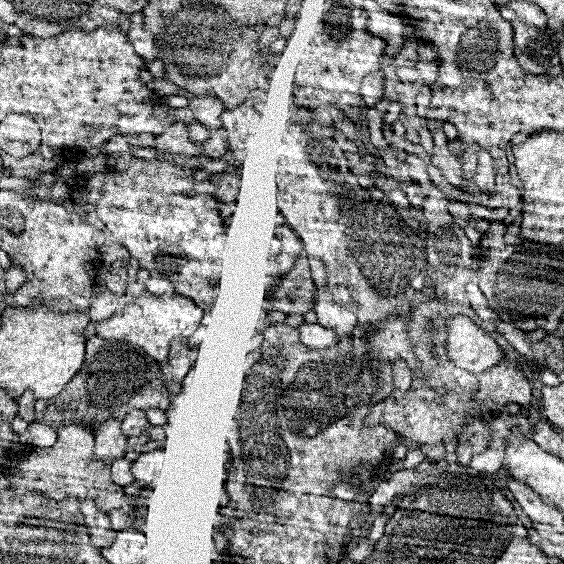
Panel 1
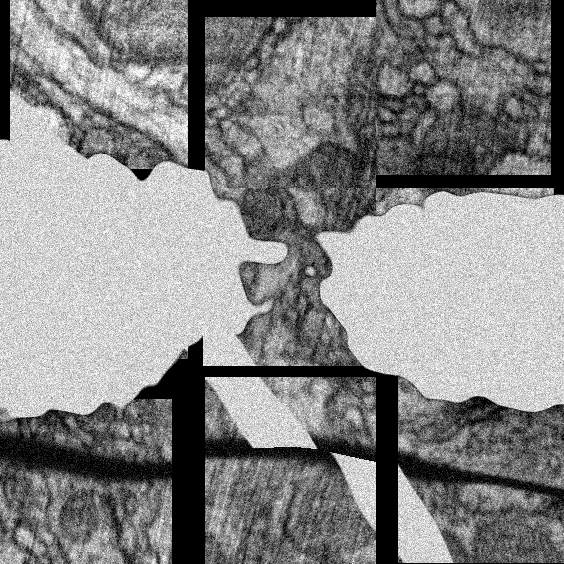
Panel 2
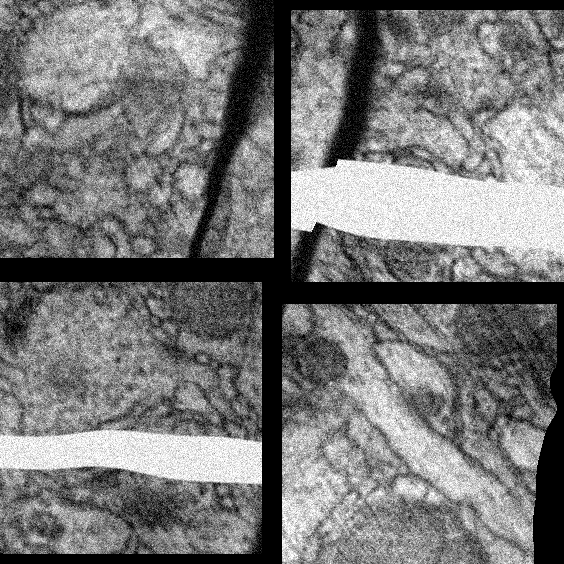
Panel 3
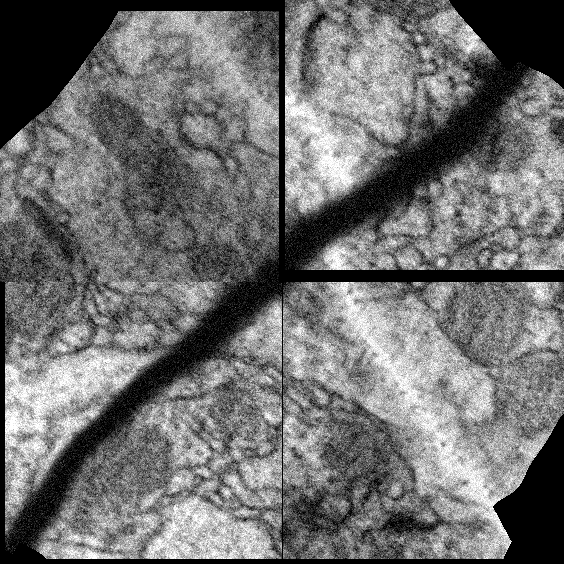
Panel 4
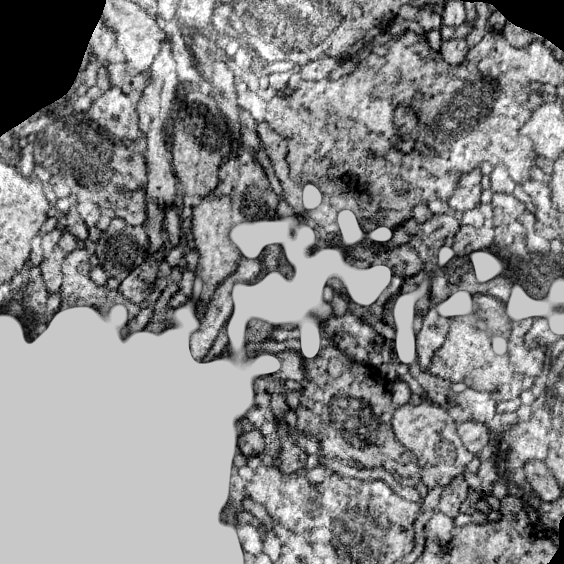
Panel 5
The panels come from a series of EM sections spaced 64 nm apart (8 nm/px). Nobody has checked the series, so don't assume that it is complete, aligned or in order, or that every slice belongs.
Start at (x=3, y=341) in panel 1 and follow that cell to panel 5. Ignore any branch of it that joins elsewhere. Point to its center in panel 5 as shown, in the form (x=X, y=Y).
(x=484, y=348)

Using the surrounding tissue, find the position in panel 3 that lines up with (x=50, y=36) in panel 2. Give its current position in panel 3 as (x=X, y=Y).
(x=521, y=541)

